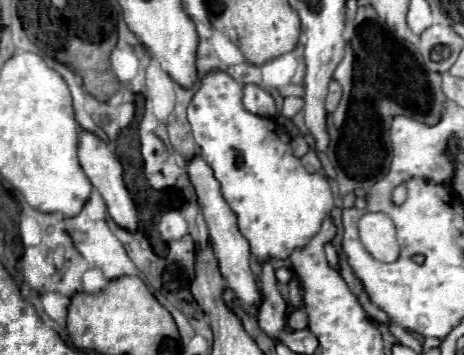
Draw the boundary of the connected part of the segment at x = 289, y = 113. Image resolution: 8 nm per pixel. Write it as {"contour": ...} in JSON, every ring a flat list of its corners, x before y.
{"contour":[[288,96,288,98,284,98,284,108,282,108,282,114,284,114,286,118,292,118,294,114,298,114,298,112,302,110,302,104,304,104,304,100,302,100,302,98]]}

